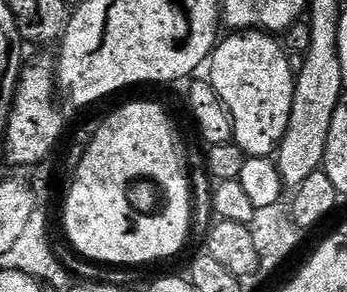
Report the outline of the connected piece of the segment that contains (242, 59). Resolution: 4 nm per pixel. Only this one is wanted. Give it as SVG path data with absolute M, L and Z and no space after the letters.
M248 30L240 33L229 33L222 38L213 49L207 64L207 82L215 89L215 93L223 101L223 105L233 118L233 142L254 159L267 159L281 146L287 133L287 125L293 112L293 98L297 81L295 67L289 64L290 56L284 46L272 34L264 31Z

